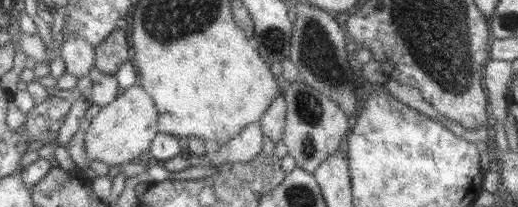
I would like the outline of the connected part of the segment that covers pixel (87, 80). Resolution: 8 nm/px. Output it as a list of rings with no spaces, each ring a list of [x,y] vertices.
[[[91,67],[83,77],[79,77],[74,88],[91,104],[97,104],[99,107],[113,101],[120,91],[113,75],[103,74],[95,70],[95,67]]]

